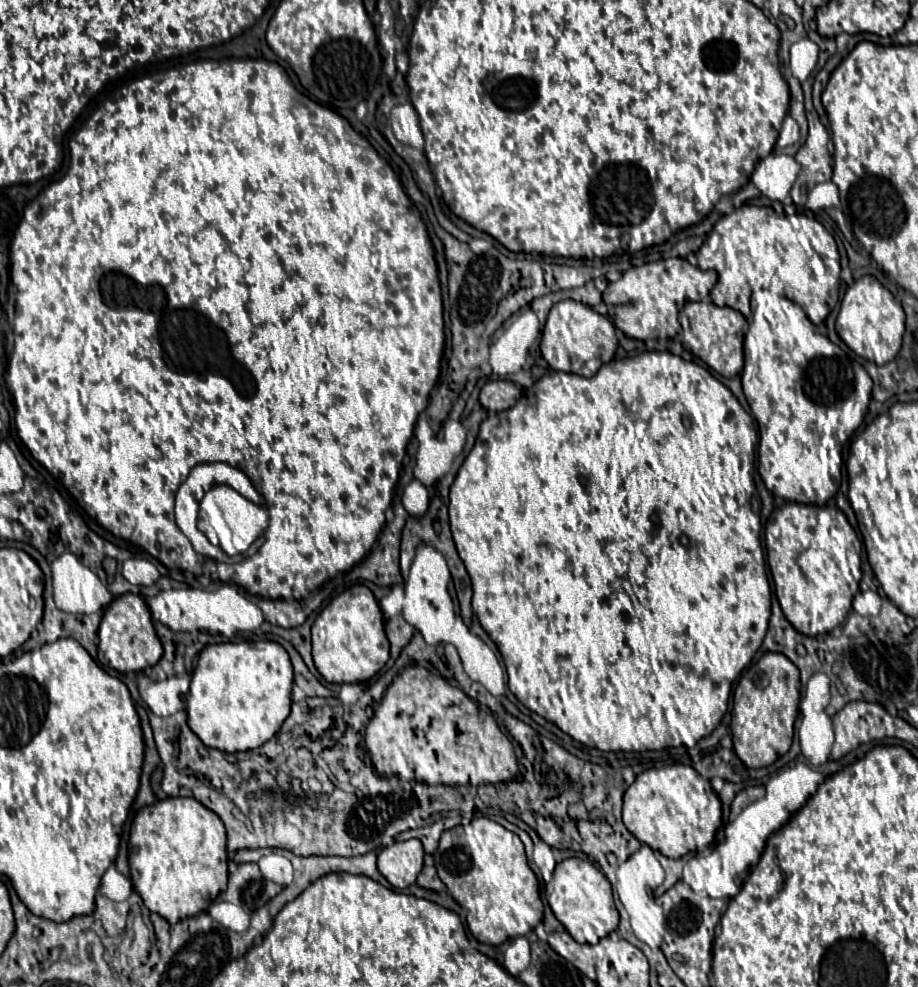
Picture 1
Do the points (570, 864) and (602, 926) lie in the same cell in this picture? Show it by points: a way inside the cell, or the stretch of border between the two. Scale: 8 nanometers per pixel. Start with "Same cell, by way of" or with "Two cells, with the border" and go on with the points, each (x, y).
Same cell, by way of (580, 894), (596, 923)

